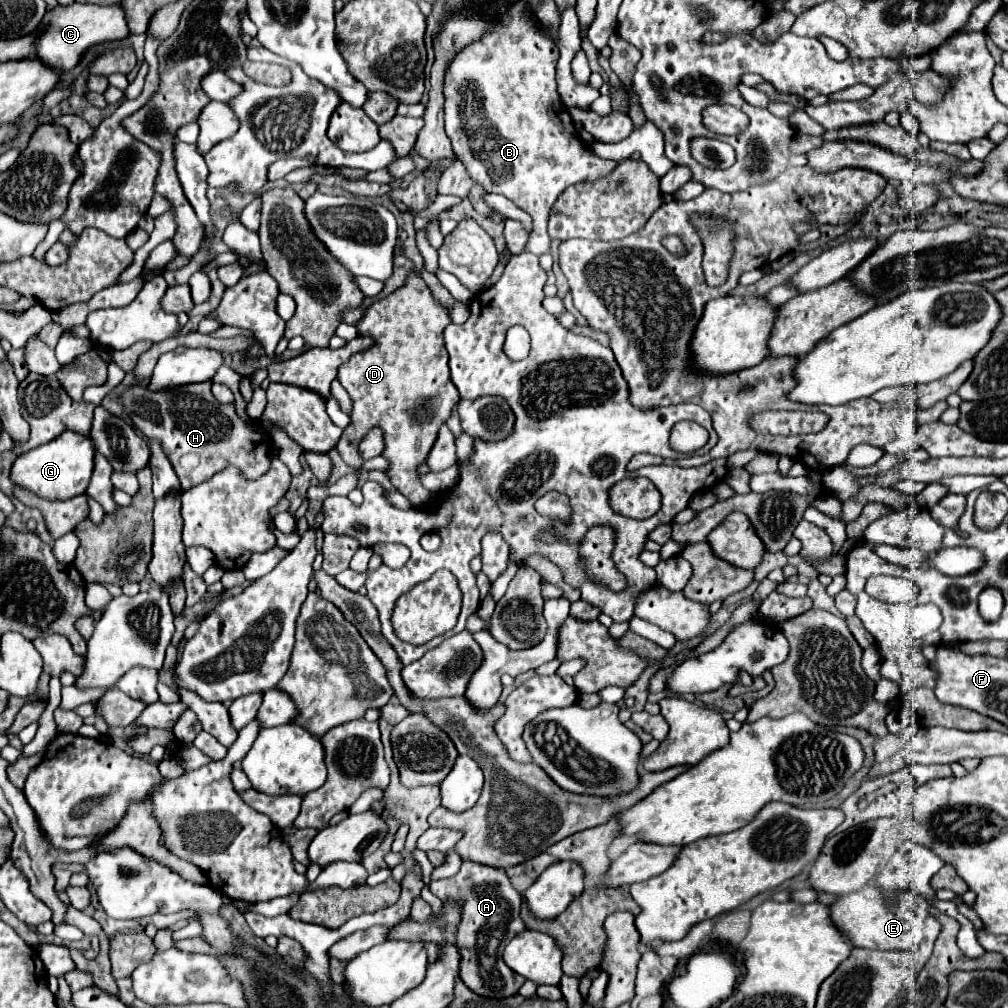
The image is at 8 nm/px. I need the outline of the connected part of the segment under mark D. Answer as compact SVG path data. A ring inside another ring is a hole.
M409 273L409 279L401 289L365 311L357 329L361 335L373 337L375 345L353 355L337 375L339 383L353 399L353 423L343 431L337 443L343 461L355 471L361 469L363 459L359 441L365 437L367 429L383 429L385 449L381 455L389 461L385 475L415 507L427 507L427 501L435 503L437 499L421 485L417 467L425 463L439 427L449 419L451 409L461 399L449 377L449 357L443 345L443 329L449 323L449 311L435 301L427 283L417 273Z

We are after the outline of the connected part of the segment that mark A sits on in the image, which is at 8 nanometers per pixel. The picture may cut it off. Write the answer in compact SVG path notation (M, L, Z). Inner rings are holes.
M465 861L461 871L455 877L443 879L443 881L431 881L431 893L437 895L439 899L461 899L461 923L457 927L457 945L461 949L461 981L471 987L475 993L479 993L481 997L489 997L489 999L505 999L505 997L513 997L519 993L519 987L525 983L523 977L519 977L517 973L513 973L501 953L503 947L507 945L507 941L511 937L515 937L517 933L525 931L525 925L521 921L519 915L519 905L521 905L521 895L513 895L513 885L509 881L509 877L505 875L503 869L495 869L489 865L481 865L475 861Z

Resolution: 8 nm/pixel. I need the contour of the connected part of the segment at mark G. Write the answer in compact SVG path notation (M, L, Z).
M65 431L53 441L31 449L17 457L11 469L11 481L31 489L43 499L55 501L55 499L71 499L75 495L83 495L91 473L93 473L93 459L95 459L95 441L91 435L81 435L75 431Z

